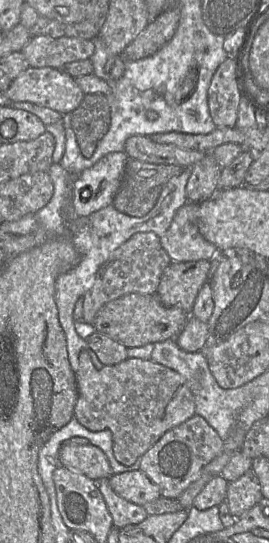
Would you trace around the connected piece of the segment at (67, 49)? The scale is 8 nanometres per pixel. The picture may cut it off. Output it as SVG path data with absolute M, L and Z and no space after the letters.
M35 36L21 52L30 67L60 69L66 63L89 59L95 52L93 40L74 37Z

